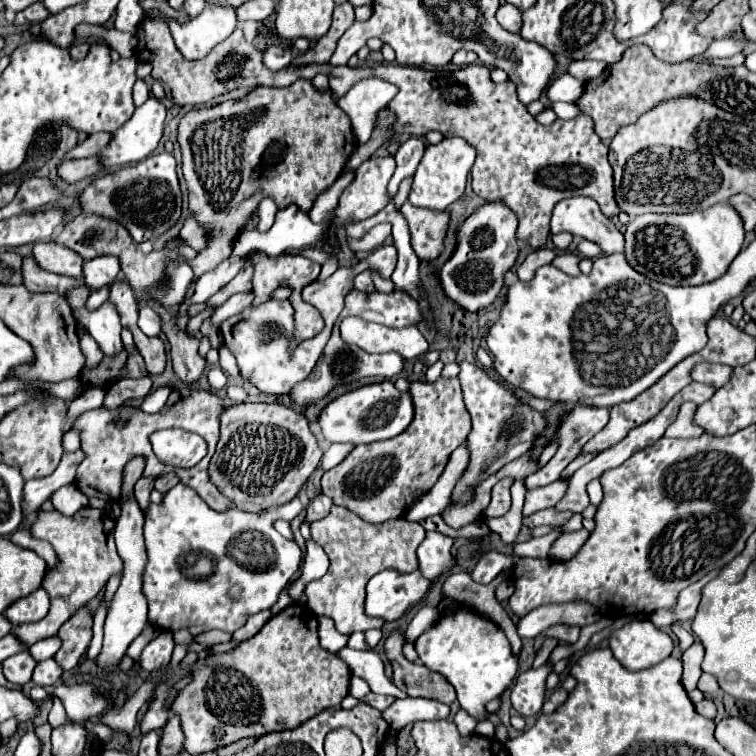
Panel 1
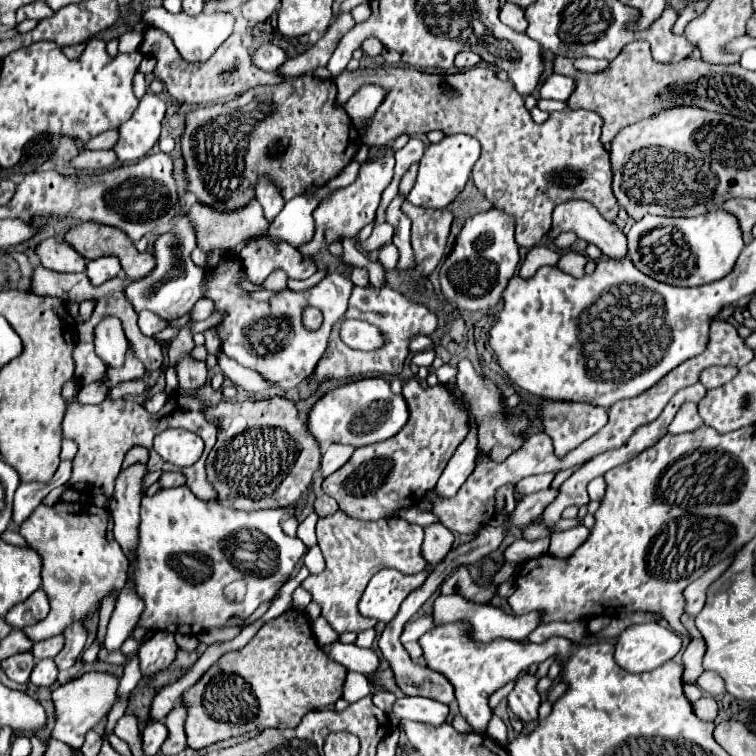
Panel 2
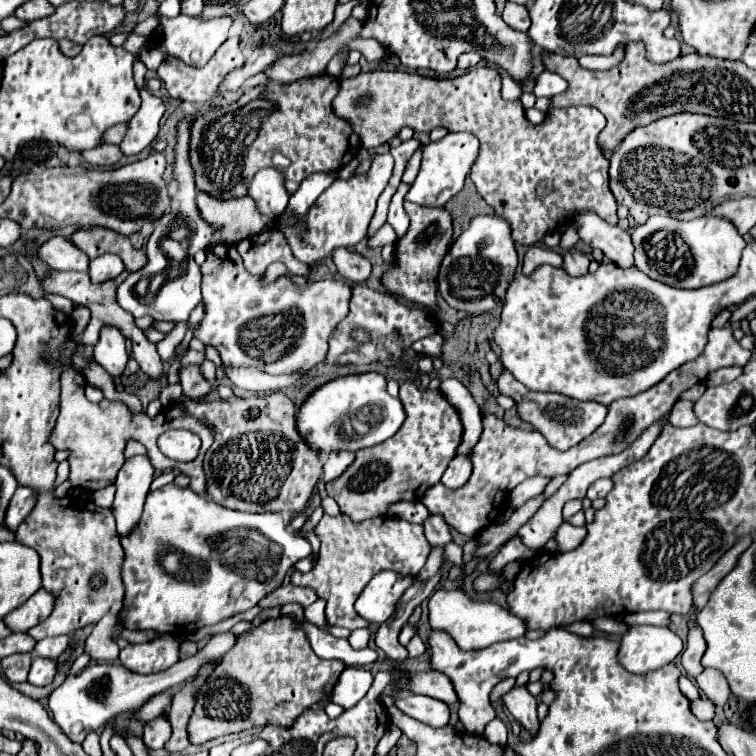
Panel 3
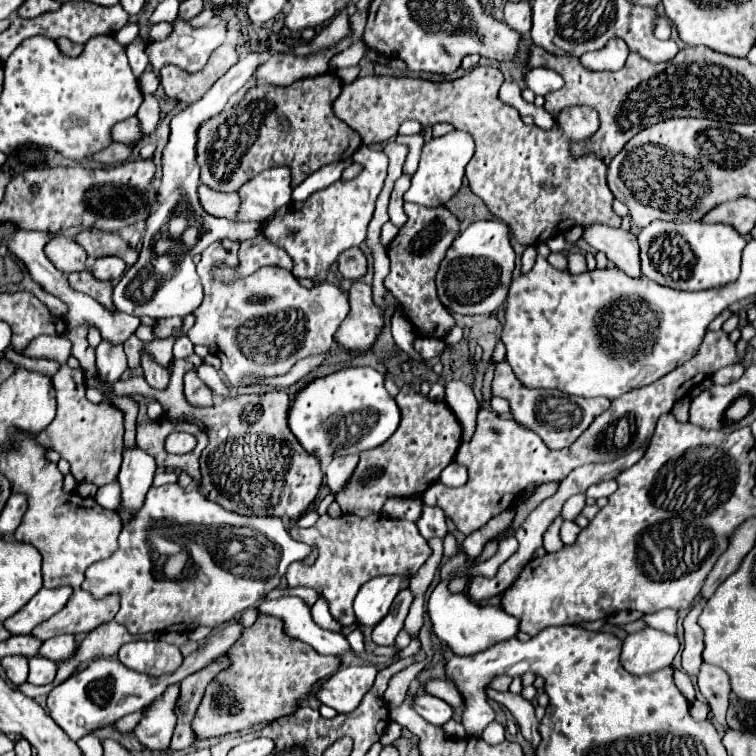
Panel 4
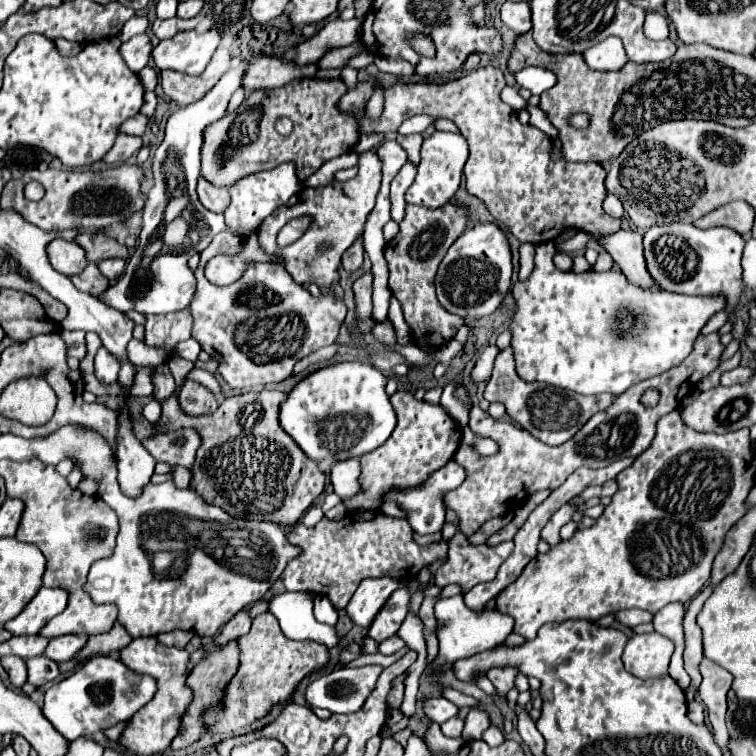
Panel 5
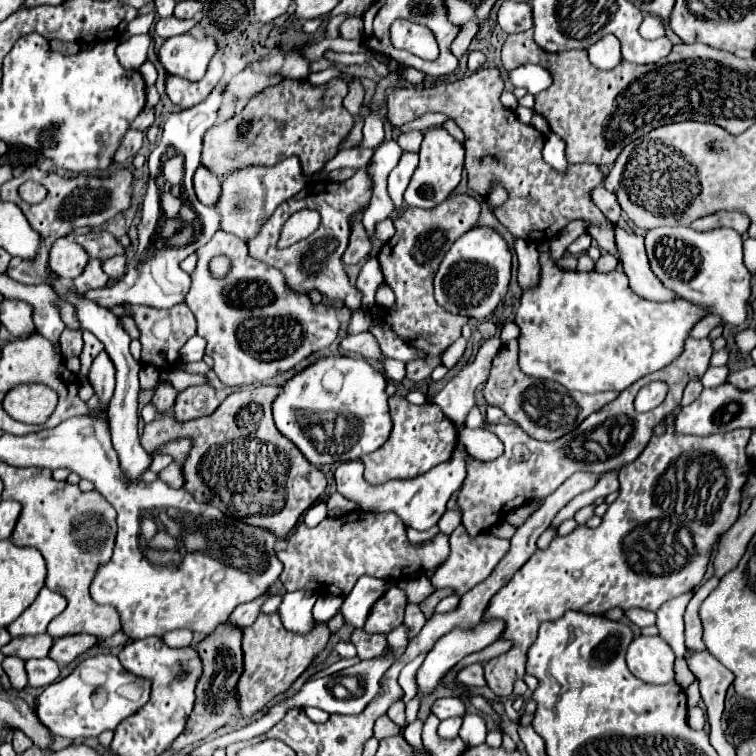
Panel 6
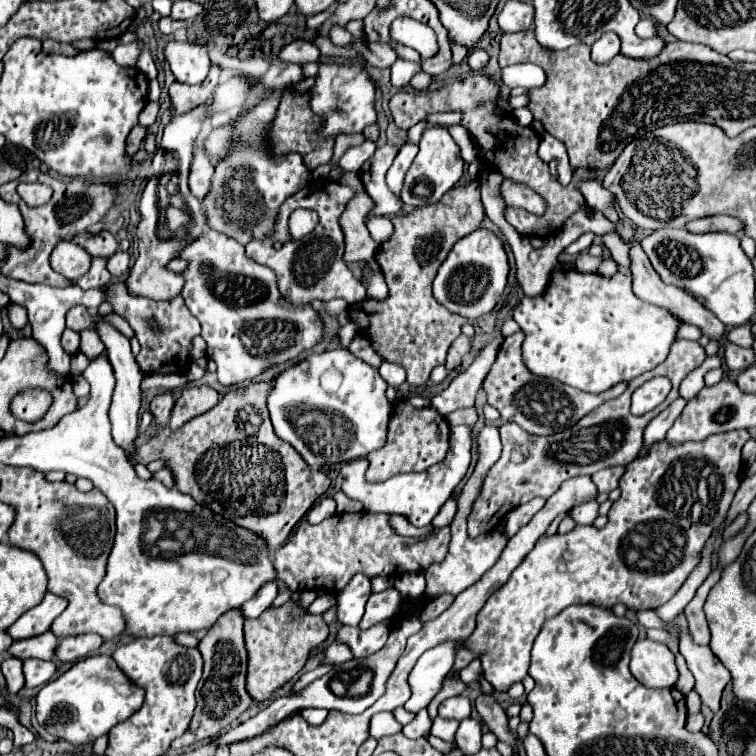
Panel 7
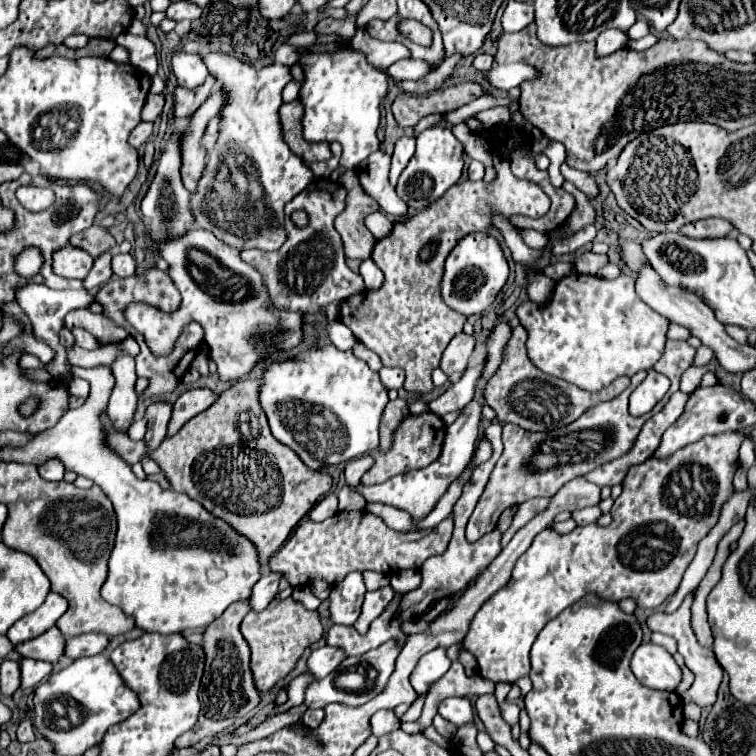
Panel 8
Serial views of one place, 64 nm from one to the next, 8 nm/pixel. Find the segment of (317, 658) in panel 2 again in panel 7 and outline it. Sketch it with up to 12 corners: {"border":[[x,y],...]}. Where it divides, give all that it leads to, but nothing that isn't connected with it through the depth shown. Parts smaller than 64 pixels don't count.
{"border":[[294,606],[244,620],[248,694],[260,704],[328,638]]}

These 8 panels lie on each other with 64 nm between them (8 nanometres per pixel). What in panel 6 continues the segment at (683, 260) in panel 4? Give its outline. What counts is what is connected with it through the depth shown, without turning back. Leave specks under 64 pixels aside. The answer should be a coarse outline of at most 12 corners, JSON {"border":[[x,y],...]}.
{"border":[[652,228],[658,280],[742,324],[750,272],[730,228]]}

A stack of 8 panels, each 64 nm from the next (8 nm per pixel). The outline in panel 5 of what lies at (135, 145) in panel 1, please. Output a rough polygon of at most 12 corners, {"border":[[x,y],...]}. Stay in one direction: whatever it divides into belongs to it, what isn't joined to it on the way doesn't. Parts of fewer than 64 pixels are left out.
{"border":[[144,94],[140,114],[152,122],[156,110],[156,94]]}

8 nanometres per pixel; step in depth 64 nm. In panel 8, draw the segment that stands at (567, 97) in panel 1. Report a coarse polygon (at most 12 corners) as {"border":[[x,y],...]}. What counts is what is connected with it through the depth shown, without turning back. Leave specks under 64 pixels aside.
{"border":[[530,64],[492,66],[490,84],[510,90],[536,80],[538,68]]}

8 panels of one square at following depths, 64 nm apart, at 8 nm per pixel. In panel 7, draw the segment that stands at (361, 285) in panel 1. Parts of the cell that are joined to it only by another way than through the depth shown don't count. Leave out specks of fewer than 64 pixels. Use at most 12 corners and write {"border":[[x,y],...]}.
{"border":[[356,172],[340,180],[356,190],[340,224],[344,262],[368,262],[378,244],[366,228],[374,202]]}

